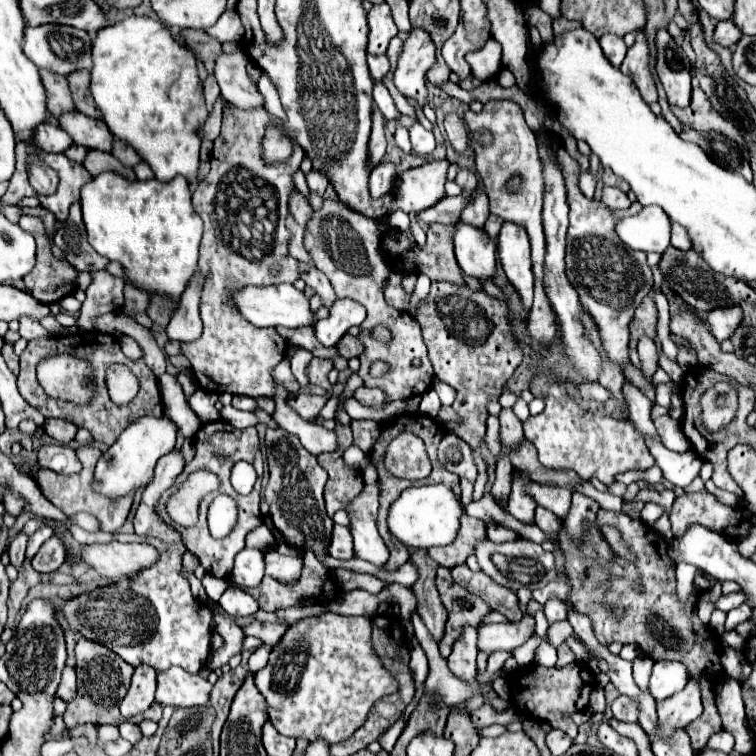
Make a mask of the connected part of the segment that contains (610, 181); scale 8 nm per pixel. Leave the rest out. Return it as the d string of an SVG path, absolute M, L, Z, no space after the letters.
M604 168L604 172L602 172L602 184L604 186L616 186L622 192L628 192L630 190L630 186L626 186L626 182L622 182L618 176L614 176L610 168Z

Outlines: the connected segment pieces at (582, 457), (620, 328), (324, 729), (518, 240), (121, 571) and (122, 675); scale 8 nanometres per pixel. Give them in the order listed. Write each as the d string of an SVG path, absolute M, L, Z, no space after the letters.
M536 374L532 388L536 396L546 398L546 408L538 416L530 416L522 422L524 436L538 450L540 464L552 470L574 470L580 478L598 478L610 486L618 474L636 468L650 468L654 464L652 454L628 420L614 420L598 410L598 402L588 402L576 392L576 384L560 384L554 376Z
M556 150L558 162L562 164L562 174L568 190L568 206L570 206L570 228L568 228L568 244L566 244L566 268L570 274L570 282L578 290L582 304L586 304L588 314L594 318L602 350L606 358L616 364L622 372L630 364L628 356L628 322L634 316L636 306L654 286L652 270L646 264L646 254L630 250L614 232L616 218L610 214L606 206L596 200L584 198L578 190L578 164L568 156L566 150Z
M332 612L304 618L290 626L282 642L272 648L268 666L256 672L254 678L258 690L268 702L270 722L280 734L304 738L308 742L326 740L328 744L336 744L350 738L354 730L360 728L360 722L366 720L366 714L376 700L398 692L398 680L390 674L390 670L382 664L382 658L374 650L370 618L340 616Z
M504 222L498 234L498 254L508 282L520 296L524 316L528 316L534 294L534 276L530 266L530 242L526 232L512 222Z
M118 540L106 544L88 544L82 548L80 562L94 568L101 577L116 582L120 576L130 576L158 560L158 550L150 544L124 544Z
M80 638L76 644L76 672L78 672L78 694L72 702L68 702L68 708L64 712L66 726L72 728L86 722L94 726L102 726L102 724L118 726L126 722L118 706L120 700L126 696L134 668L128 666L128 662L118 658L118 654L114 654L106 646L98 646L88 642L86 638Z

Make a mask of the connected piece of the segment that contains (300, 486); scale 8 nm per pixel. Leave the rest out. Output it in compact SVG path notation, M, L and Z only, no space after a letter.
M268 428L264 438L268 450L268 468L270 480L264 490L264 498L270 504L270 518L274 526L282 532L284 540L290 546L306 548L310 546L316 554L324 554L324 548L330 542L330 530L334 522L328 518L324 510L322 490L326 484L326 470L318 464L316 456L312 456L296 436L288 434L282 428Z

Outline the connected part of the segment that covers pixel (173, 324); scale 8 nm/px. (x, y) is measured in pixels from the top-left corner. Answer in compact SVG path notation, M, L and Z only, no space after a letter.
M198 282L194 286L186 286L180 296L180 306L172 316L168 328L168 338L178 342L194 342L202 334L202 320L198 316Z

